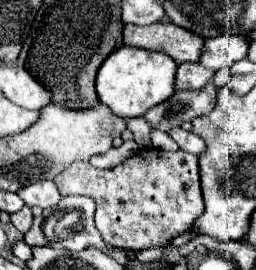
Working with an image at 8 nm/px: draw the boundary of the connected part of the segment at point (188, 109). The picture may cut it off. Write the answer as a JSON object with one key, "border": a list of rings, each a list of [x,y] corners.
{"border":[[[209,82],[201,90],[191,90],[191,92],[179,90],[167,102],[153,106],[145,114],[145,120],[151,128],[169,132],[171,128],[181,126],[185,120],[193,120],[197,116],[203,116],[205,112],[211,112],[215,106],[215,98],[217,98],[217,88],[213,82]]]}

